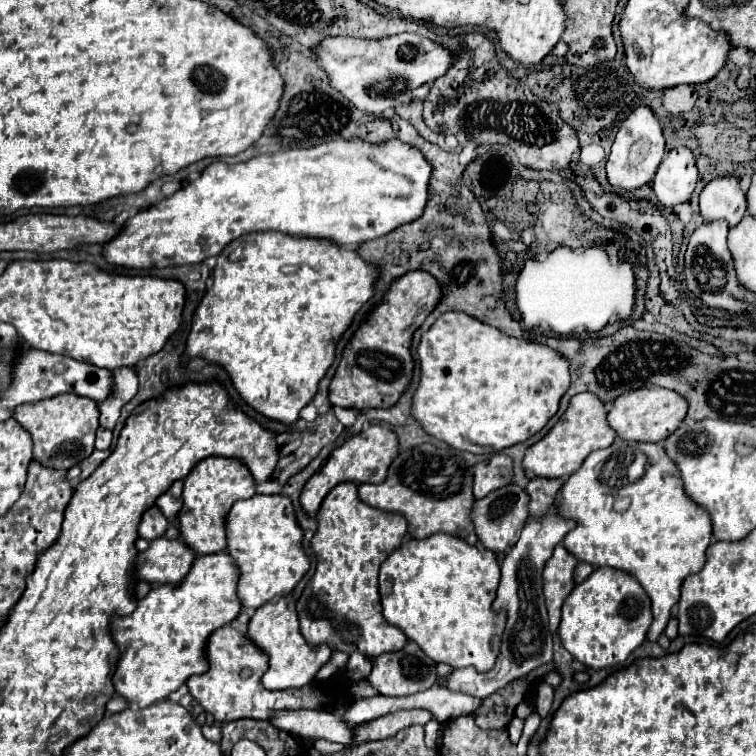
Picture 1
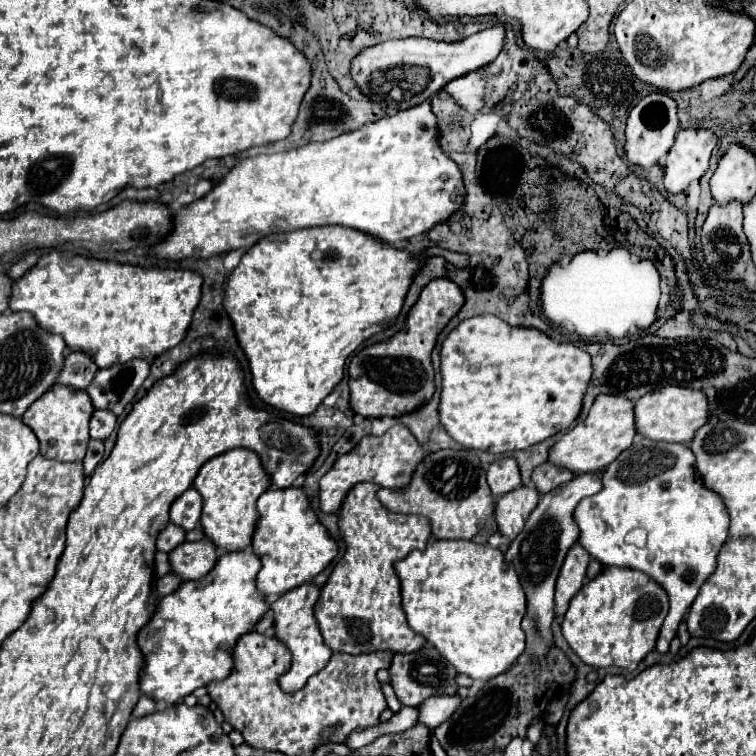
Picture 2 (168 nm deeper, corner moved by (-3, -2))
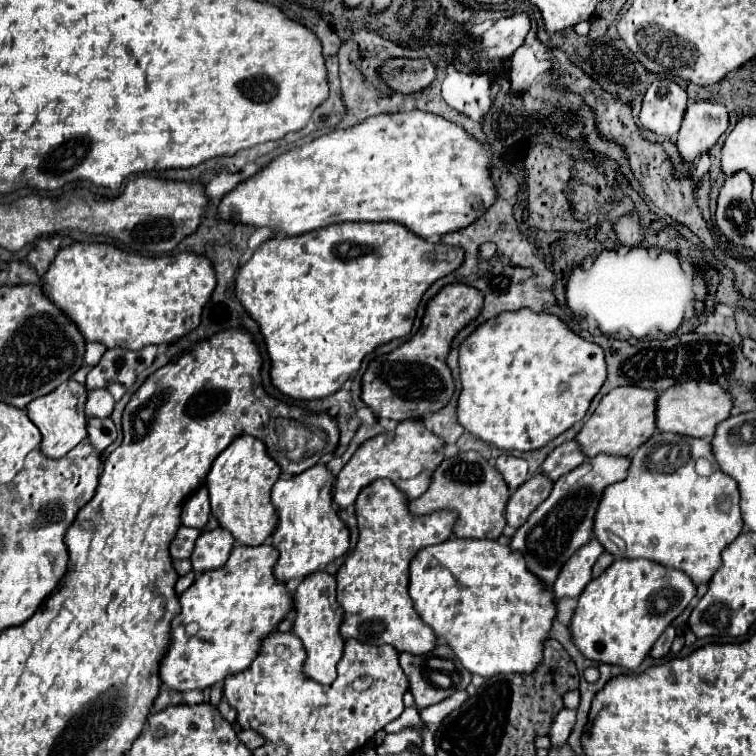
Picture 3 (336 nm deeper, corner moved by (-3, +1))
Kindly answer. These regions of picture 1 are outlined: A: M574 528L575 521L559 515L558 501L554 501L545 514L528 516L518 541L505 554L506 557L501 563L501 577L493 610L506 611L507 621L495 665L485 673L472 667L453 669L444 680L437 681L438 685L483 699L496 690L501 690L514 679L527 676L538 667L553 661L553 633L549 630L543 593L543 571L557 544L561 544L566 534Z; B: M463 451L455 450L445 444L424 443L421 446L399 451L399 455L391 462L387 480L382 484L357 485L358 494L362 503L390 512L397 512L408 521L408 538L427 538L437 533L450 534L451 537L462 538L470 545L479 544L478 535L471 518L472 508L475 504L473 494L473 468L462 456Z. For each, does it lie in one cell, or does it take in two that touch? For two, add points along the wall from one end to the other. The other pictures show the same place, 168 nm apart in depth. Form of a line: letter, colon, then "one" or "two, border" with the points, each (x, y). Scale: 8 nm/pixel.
A: one
B: one

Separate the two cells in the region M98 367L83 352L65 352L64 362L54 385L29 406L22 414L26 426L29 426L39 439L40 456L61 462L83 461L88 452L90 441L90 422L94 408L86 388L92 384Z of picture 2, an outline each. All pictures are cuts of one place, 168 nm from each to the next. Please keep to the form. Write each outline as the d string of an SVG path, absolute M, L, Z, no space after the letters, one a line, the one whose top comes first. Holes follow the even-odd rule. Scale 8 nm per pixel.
M65 352L62 368L57 377L54 377L54 385L86 391L97 371L98 367L90 356L86 356L83 352Z
M53 385L29 406L21 420L39 439L40 456L61 462L83 461L88 452L90 422L95 409L87 391Z

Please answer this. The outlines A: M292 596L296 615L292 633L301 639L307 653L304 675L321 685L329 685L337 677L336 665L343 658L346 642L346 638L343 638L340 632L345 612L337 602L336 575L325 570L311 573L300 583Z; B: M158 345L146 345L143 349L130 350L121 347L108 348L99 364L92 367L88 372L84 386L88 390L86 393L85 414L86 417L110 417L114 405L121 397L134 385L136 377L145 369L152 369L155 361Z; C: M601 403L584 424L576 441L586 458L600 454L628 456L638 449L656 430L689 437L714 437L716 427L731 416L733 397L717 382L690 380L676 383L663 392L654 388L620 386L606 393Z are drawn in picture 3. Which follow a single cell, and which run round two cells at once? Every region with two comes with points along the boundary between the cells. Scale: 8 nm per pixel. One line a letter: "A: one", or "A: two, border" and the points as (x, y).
A: one
B: two, border (88, 390), (99, 387), (105, 388), (116, 401)
C: two, border (660, 392), (656, 399), (656, 429)

